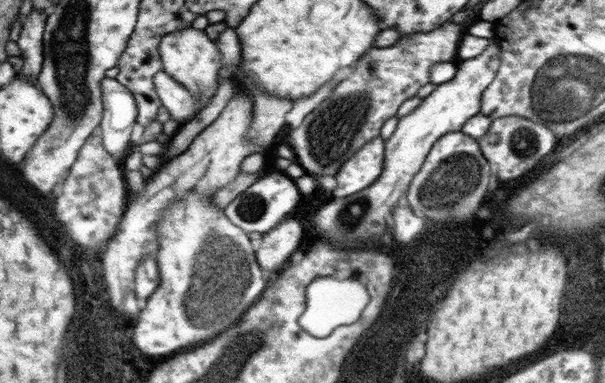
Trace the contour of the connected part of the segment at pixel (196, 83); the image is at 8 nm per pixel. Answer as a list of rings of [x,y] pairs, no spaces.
[[[190,27],[166,34],[160,41],[159,52],[162,58],[162,71],[194,94],[194,98],[199,101],[200,113],[216,94],[218,72],[224,67],[222,55],[218,53],[218,47],[214,45],[214,41],[204,33],[204,30]]]

